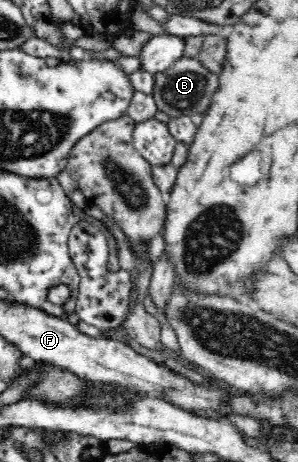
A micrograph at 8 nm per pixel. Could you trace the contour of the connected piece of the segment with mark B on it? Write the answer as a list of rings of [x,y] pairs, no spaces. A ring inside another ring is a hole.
[[[185,56],[175,61],[167,71],[155,73],[154,78],[155,89],[152,96],[157,102],[157,109],[171,118],[185,114],[194,118],[203,115],[209,109],[213,94],[220,84],[218,74],[209,71],[197,58],[189,59]]]

